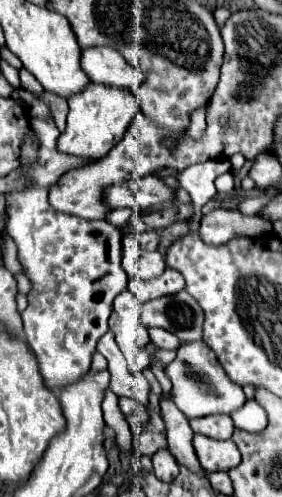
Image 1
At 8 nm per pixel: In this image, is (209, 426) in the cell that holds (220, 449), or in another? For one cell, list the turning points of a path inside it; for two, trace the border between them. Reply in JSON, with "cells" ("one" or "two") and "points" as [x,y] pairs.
{"cells":"two","points":[[195,433],[203,434],[204,436],[208,436],[208,438],[215,438],[216,440],[231,439]]}

